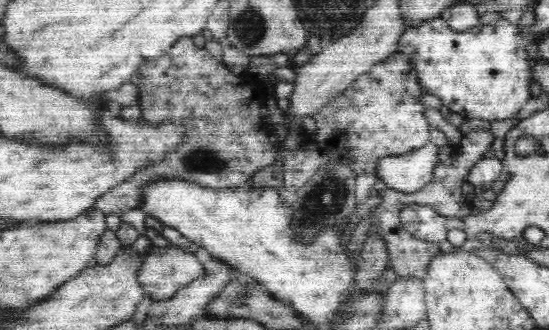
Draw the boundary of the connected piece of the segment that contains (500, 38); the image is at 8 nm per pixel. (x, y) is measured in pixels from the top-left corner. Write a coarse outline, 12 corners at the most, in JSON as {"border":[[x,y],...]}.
{"border":[[506,20],[402,33],[425,94],[465,120],[514,118],[532,98],[532,41]]}

